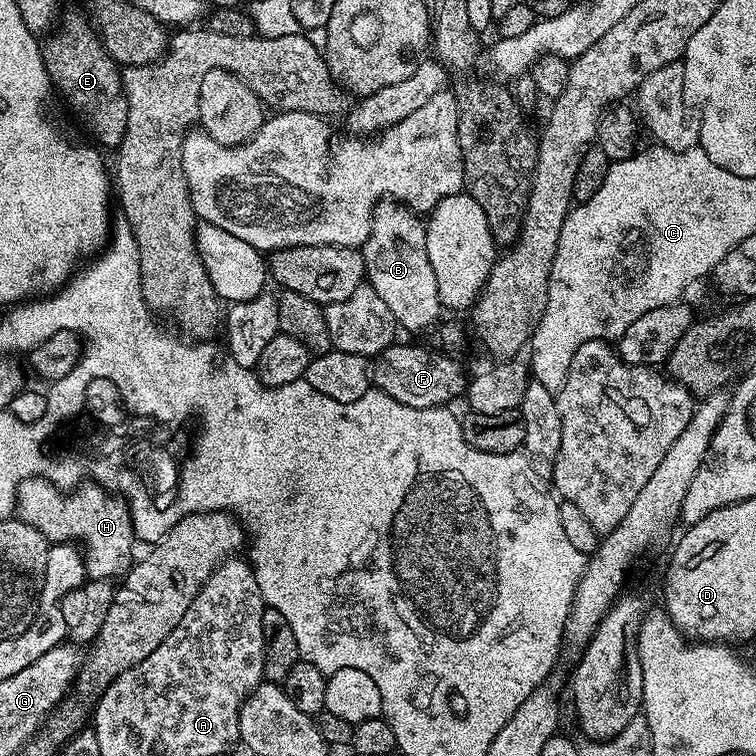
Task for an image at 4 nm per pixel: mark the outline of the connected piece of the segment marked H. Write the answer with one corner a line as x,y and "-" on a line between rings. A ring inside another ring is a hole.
34,475
20,482
15,515
37,528
50,542
75,542
82,546
84,570
93,580
111,581
113,578
123,577
133,563
132,544
137,543
137,538
136,531
132,529
132,511
119,495
105,490
100,484
98,486
84,482
75,490
67,492
57,488
51,479

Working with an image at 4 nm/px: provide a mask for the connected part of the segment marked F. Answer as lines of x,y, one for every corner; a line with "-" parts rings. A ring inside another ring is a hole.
393,342
386,350
376,353
370,364
370,380
379,391
390,394
398,402
415,408
439,408
451,405
465,395
464,368
443,351
431,352
420,344

